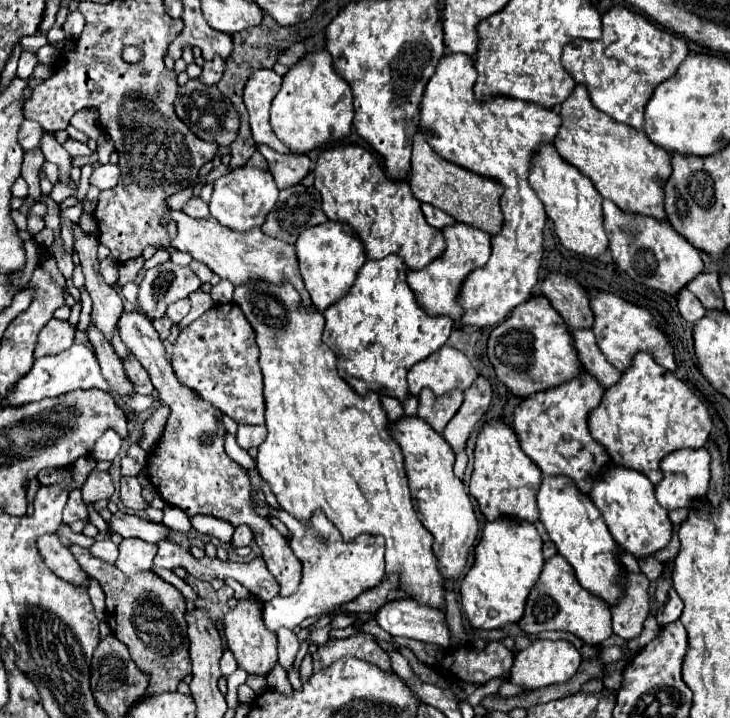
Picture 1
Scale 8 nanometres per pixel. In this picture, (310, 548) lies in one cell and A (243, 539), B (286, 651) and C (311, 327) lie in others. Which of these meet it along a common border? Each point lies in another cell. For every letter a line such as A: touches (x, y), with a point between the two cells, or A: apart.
A: apart
B: touches (285, 627)
C: touches (340, 531)

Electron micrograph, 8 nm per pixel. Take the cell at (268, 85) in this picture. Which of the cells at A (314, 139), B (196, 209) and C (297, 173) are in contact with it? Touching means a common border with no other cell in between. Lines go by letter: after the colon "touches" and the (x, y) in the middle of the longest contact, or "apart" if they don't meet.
A: touches (269, 119)
B: apart
C: touches (273, 149)

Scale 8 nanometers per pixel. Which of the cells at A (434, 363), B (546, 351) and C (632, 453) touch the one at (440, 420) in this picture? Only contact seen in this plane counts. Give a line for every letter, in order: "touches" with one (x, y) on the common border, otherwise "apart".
A: touches (440, 394)
B: apart
C: apart

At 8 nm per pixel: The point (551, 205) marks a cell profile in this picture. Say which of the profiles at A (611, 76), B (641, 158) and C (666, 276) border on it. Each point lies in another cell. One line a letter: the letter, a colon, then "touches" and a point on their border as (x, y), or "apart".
A: apart
B: touches (579, 171)
C: touches (603, 224)

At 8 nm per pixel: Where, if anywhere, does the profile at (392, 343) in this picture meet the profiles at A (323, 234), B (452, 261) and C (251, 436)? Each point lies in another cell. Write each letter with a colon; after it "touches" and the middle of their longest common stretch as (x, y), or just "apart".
A: touches (348, 289)
B: touches (422, 307)
C: apart

